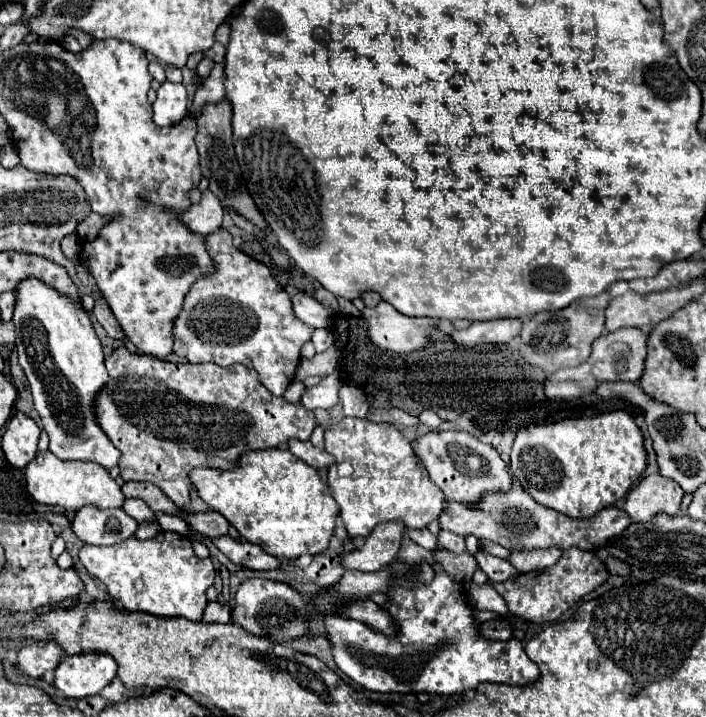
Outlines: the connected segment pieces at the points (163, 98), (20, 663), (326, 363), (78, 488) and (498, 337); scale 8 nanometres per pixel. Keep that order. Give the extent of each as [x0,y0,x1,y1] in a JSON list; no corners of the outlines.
[[153,81,187,127],[17,641,63,677],[295,345,339,381],[25,451,125,511],[451,319,521,347]]

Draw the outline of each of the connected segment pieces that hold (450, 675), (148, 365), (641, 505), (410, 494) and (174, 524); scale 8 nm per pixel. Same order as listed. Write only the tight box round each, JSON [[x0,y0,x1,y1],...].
[[323,535,539,695],[95,347,315,507],[623,473,683,523],[325,417,443,537],[157,513,189,535]]

